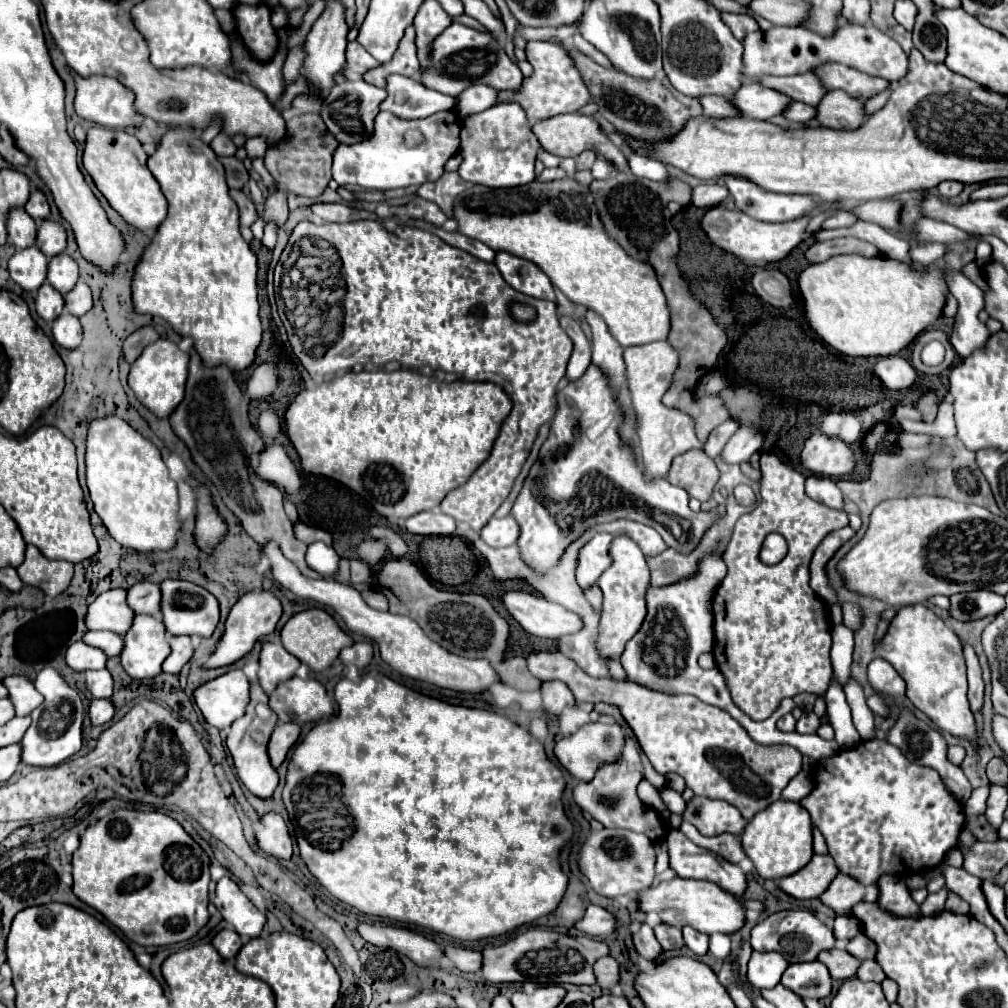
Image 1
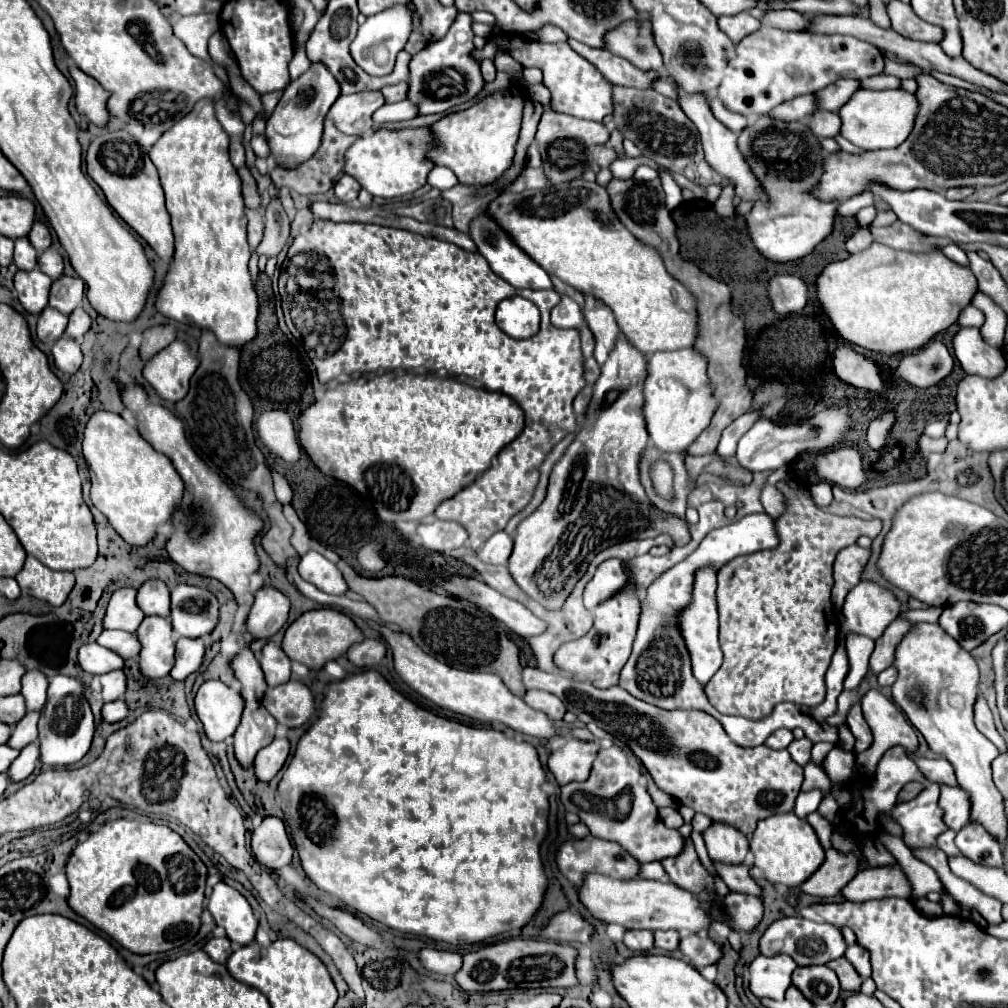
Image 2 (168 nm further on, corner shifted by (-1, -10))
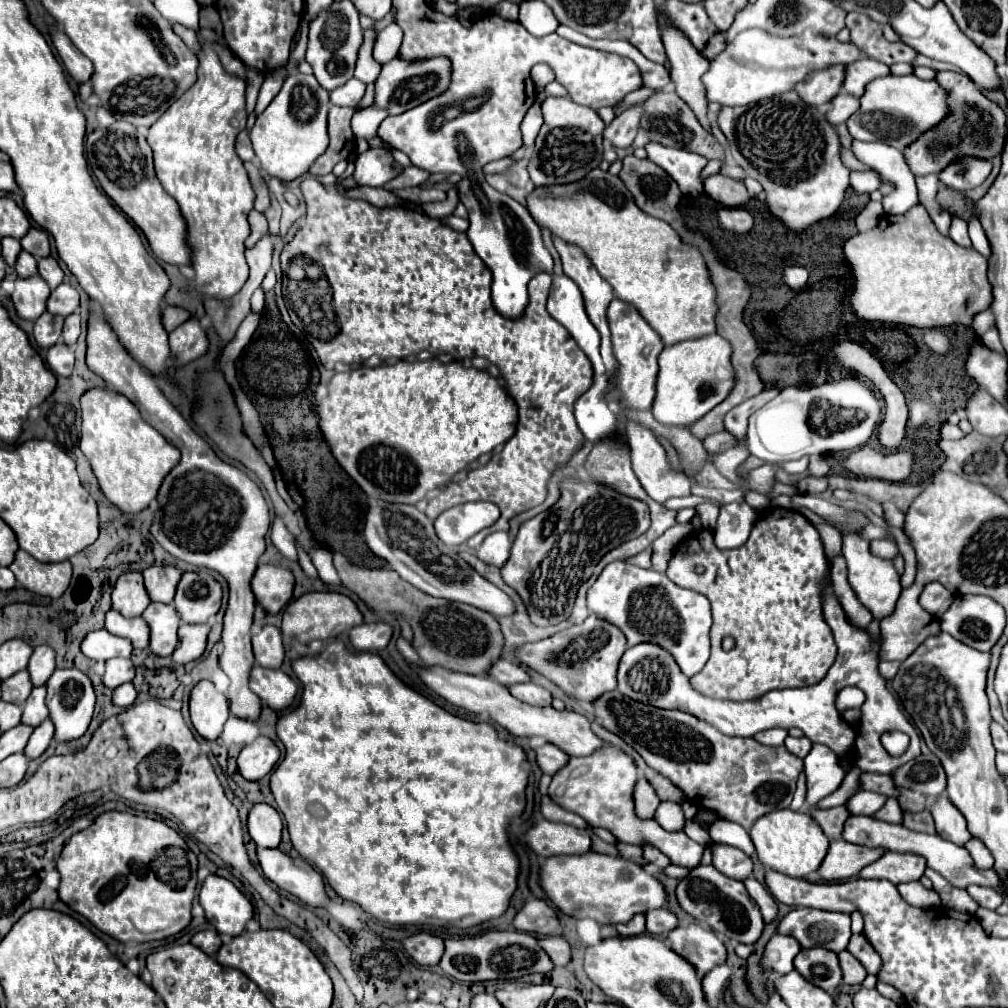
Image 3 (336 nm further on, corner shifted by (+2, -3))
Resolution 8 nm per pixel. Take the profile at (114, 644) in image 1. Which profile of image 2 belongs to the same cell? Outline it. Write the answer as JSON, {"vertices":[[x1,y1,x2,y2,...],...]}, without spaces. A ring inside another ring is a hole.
{"vertices":[[105,630,97,642,105,648,111,648,115,650,119,656,123,656,125,660,127,658,137,658,141,648,139,648,139,638,137,634,129,634,129,632,123,632,123,630]]}

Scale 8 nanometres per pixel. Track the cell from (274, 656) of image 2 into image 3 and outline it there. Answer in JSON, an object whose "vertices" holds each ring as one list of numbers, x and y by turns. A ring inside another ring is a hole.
{"vertices":[[266,625,258,635,252,637,254,645,254,657,256,663,266,669,280,669,286,649,282,643,282,633,278,627]]}

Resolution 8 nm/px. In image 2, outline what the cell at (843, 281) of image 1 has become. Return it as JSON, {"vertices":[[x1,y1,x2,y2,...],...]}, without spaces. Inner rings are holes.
{"vertices":[[873,242,871,248,851,254,845,260,825,266,823,274,817,278,817,298,835,330,855,346,887,354,913,352,925,346,935,334,957,322,959,312,971,304,977,290,979,286,971,268,955,264,941,250,915,256,915,252,897,252,879,242]]}

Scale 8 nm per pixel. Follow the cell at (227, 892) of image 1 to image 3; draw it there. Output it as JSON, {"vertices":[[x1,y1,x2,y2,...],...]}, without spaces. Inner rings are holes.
{"vertices":[[218,875,206,877,198,901,206,911,206,919,210,919,222,935,236,937,244,933,246,923,254,915,250,901,236,889,236,885]]}

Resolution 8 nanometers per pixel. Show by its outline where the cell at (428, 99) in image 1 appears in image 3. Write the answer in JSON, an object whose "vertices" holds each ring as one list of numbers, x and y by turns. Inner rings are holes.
{"vertices":[[376,105,358,109,352,117,352,131,356,137,364,137,364,139,372,139,376,137,376,129,378,125,388,117,388,111]]}

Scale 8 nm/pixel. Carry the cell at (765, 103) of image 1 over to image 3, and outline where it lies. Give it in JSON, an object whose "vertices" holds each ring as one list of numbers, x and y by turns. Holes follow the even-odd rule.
{"vertices":[[844,67,824,69,822,73,812,73,798,85,798,95,806,105,822,105,828,103,840,91,840,81,844,79]]}

